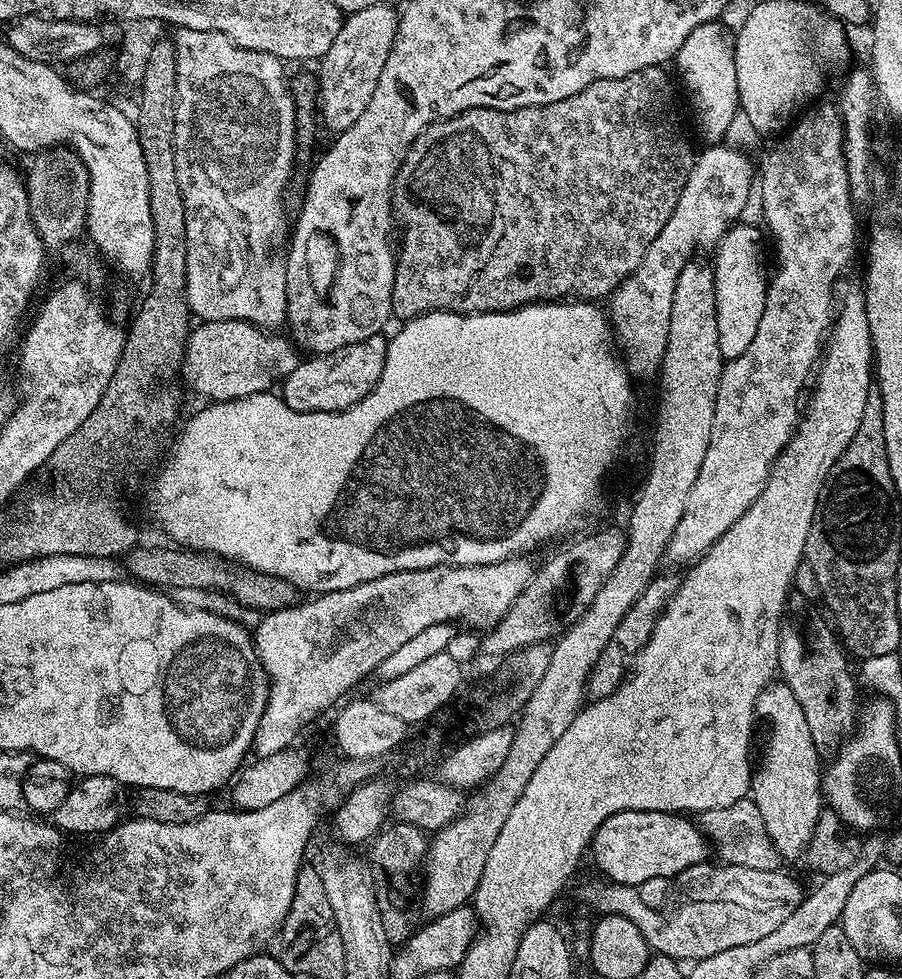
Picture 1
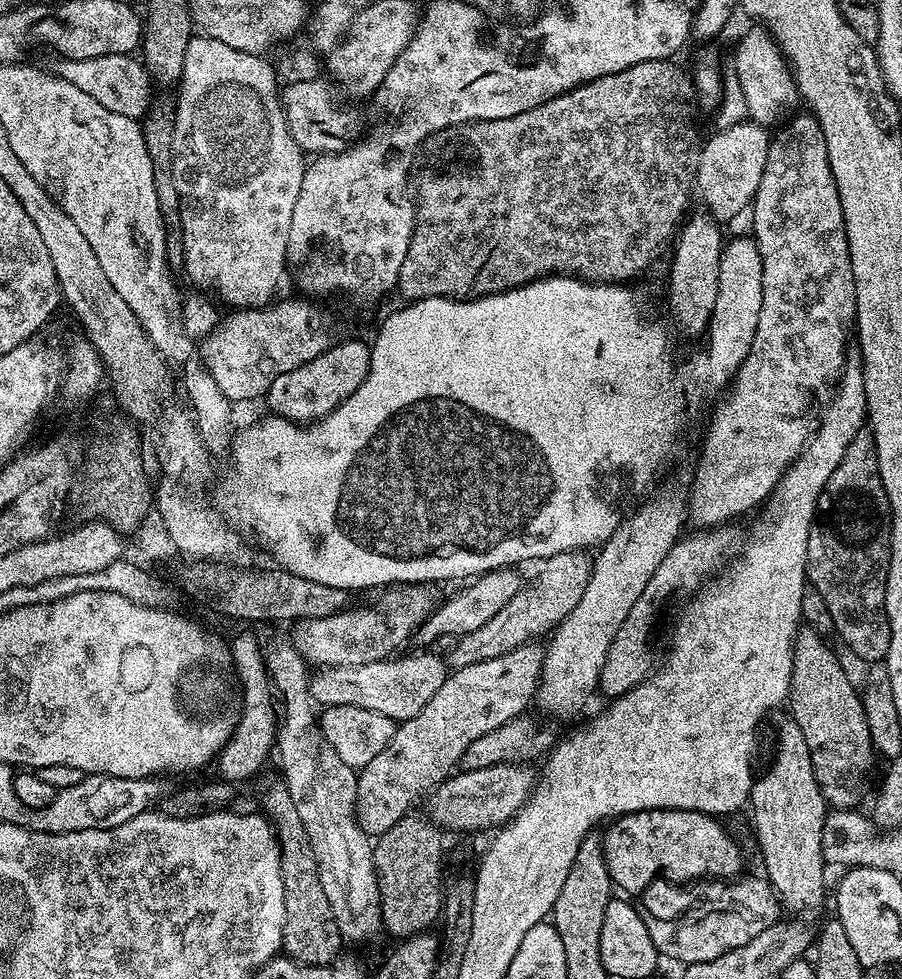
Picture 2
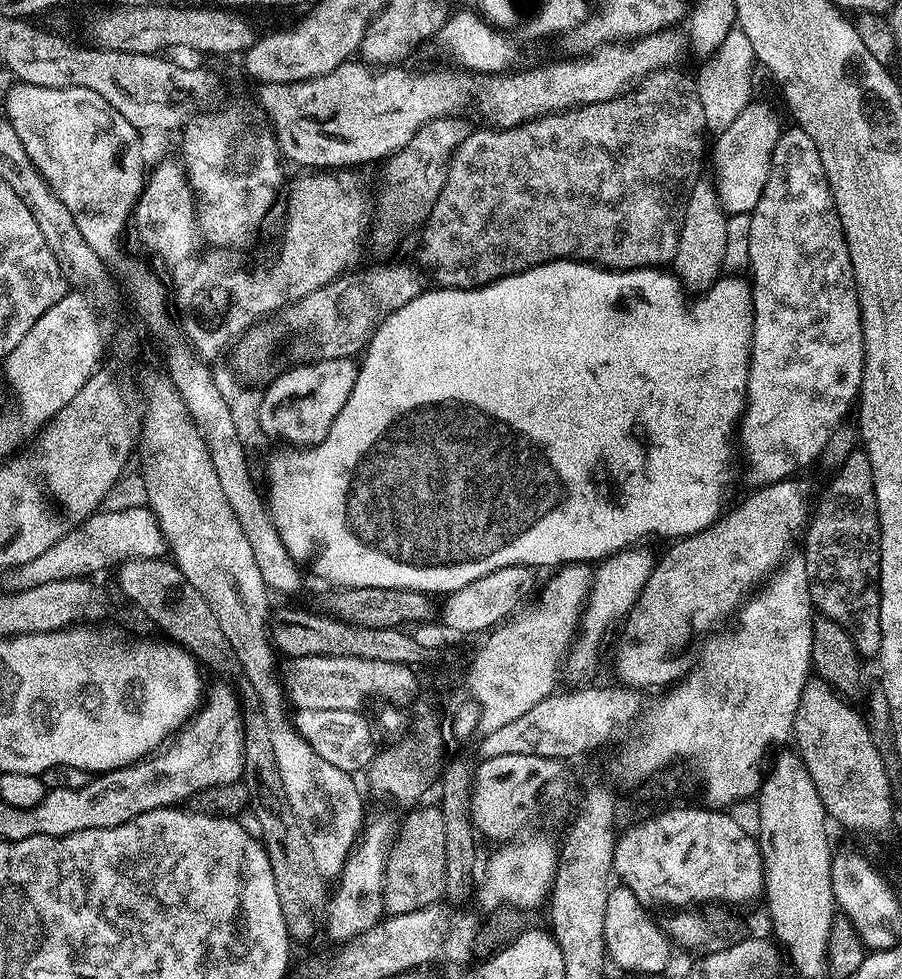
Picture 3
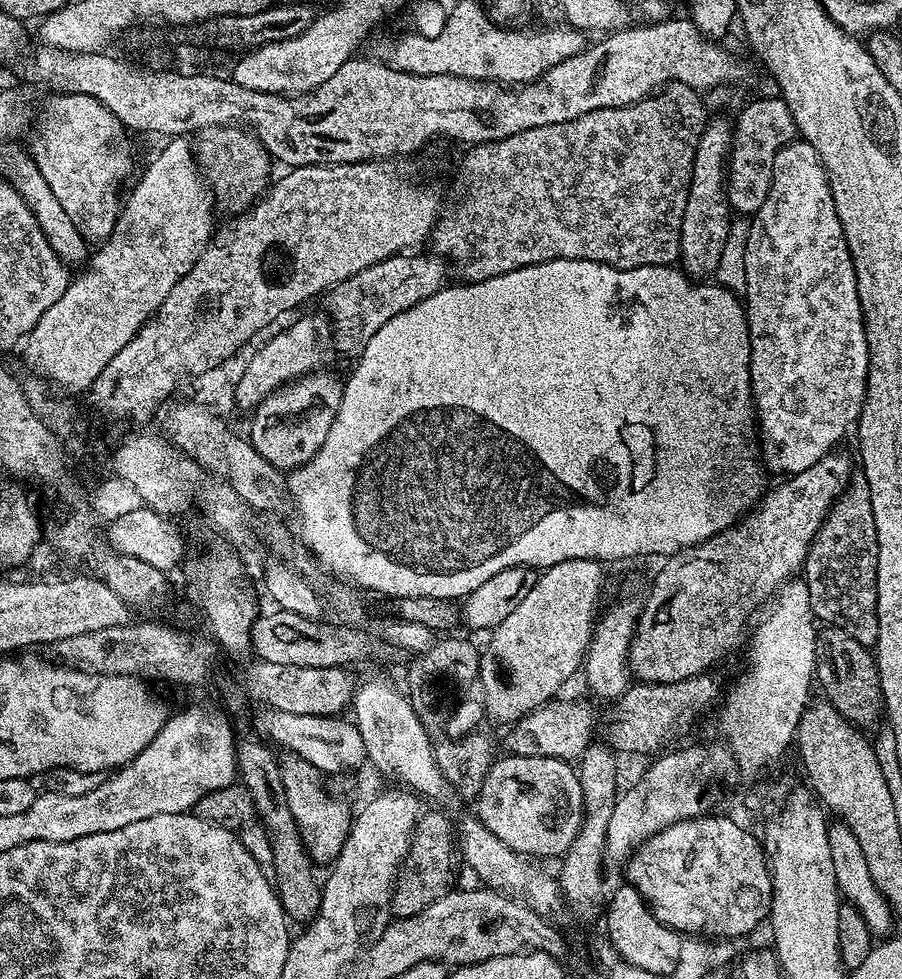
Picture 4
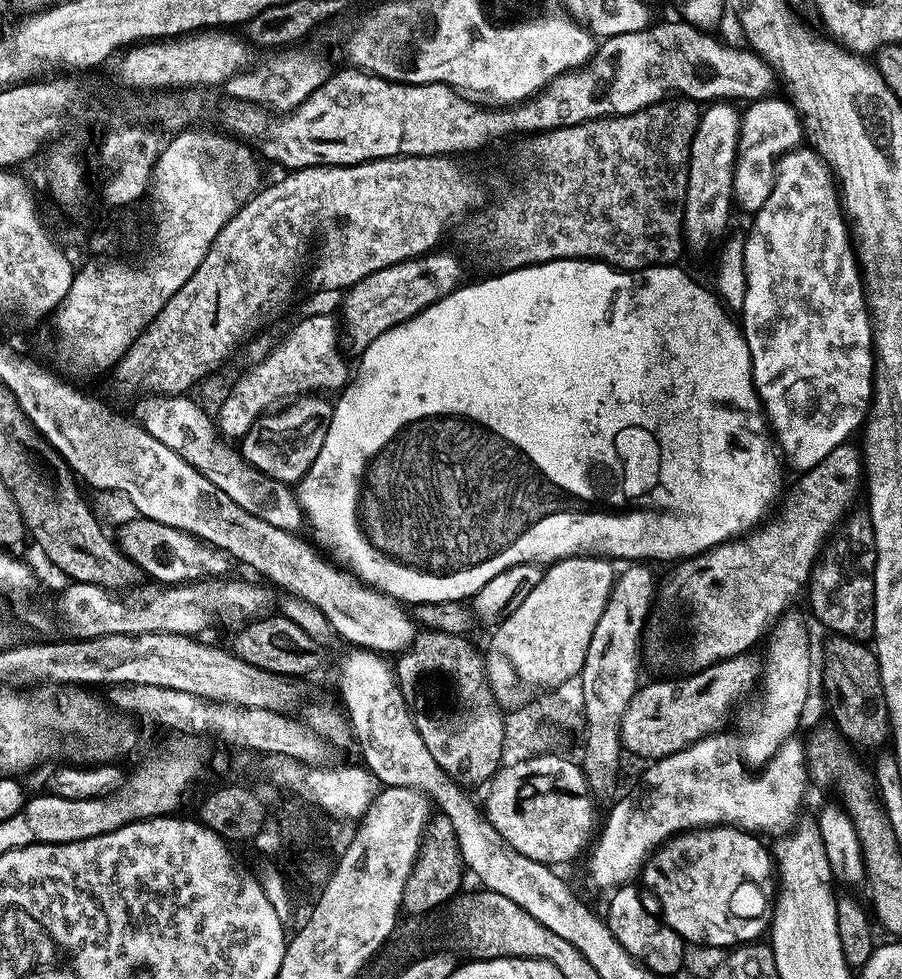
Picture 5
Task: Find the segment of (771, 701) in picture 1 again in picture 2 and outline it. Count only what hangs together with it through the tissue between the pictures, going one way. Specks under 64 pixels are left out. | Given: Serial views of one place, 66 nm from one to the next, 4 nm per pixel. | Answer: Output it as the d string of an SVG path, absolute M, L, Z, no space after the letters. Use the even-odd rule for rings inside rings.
M785 718L780 724L780 737L776 740L776 761L769 766L768 773L752 785L751 808L752 820L756 823L756 840L764 855L762 872L779 897L779 903L785 909L788 907L792 914L814 911L824 900L826 863L823 854L823 826L826 801L814 778L814 766L810 766L810 750L806 747L806 738L802 738L802 730L798 730L795 720L791 718Z

